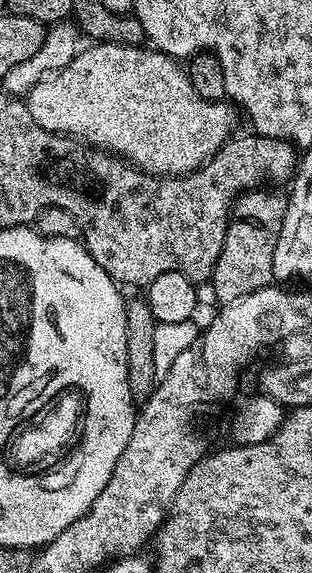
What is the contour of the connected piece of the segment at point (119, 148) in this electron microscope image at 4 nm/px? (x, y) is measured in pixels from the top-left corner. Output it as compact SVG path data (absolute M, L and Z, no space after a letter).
M93 43L88 47L82 48L67 68L39 82L27 94L31 119L35 119L39 127L104 149L106 153L112 153L137 166L142 173L151 173L154 177L184 177L186 173L195 172L234 136L237 117L239 121L238 106L228 100L203 99L199 91L191 87L188 72L182 66L180 69L174 58L141 45Z

